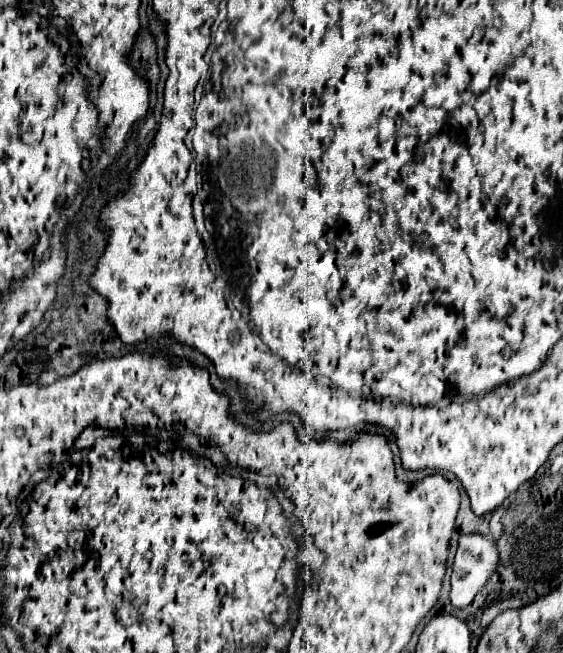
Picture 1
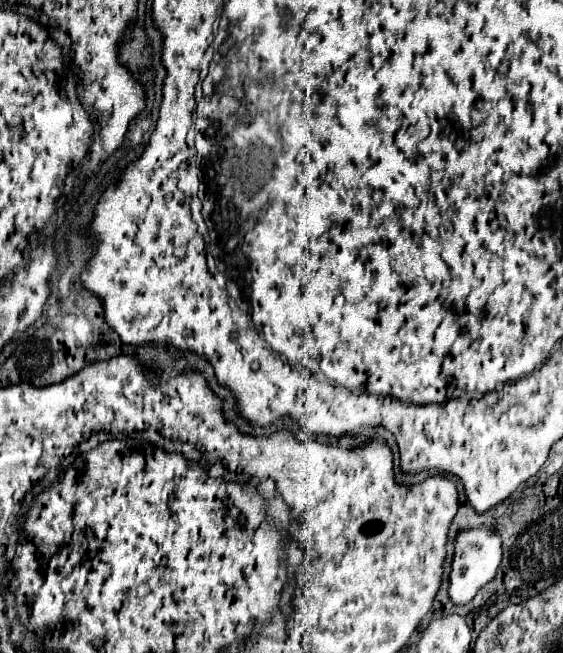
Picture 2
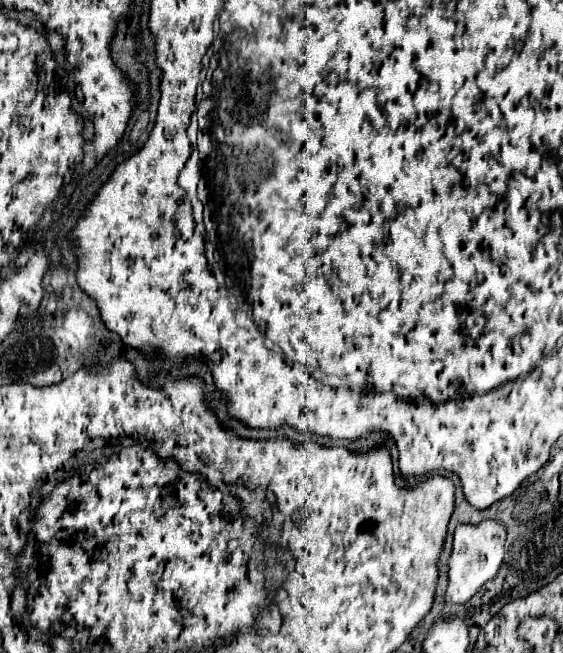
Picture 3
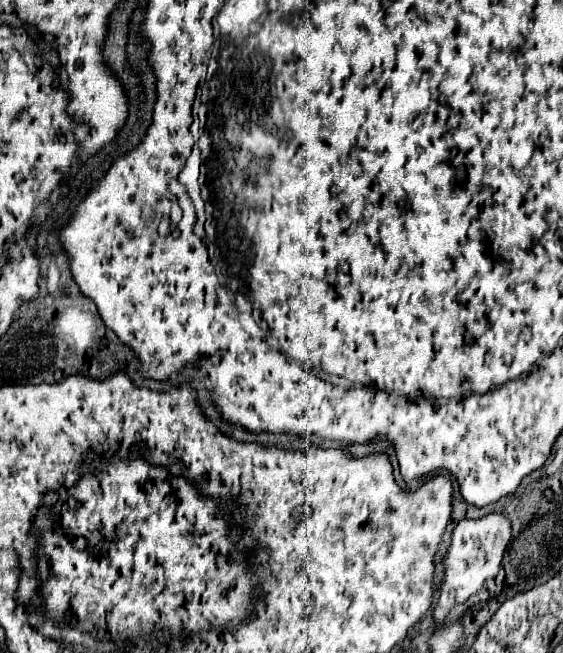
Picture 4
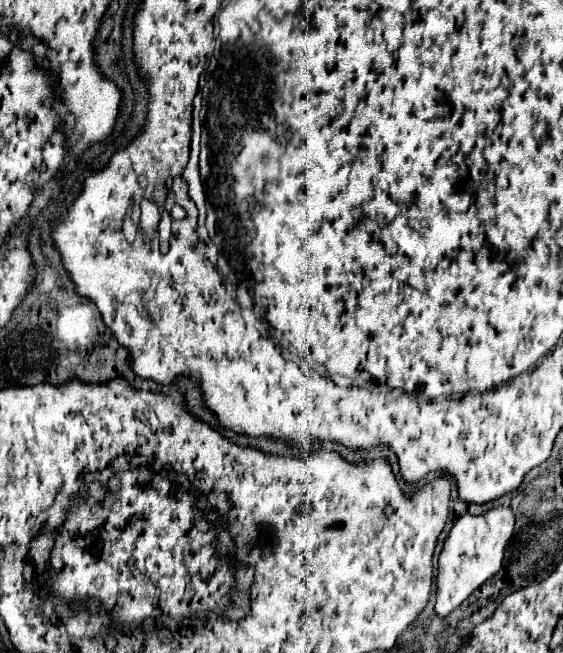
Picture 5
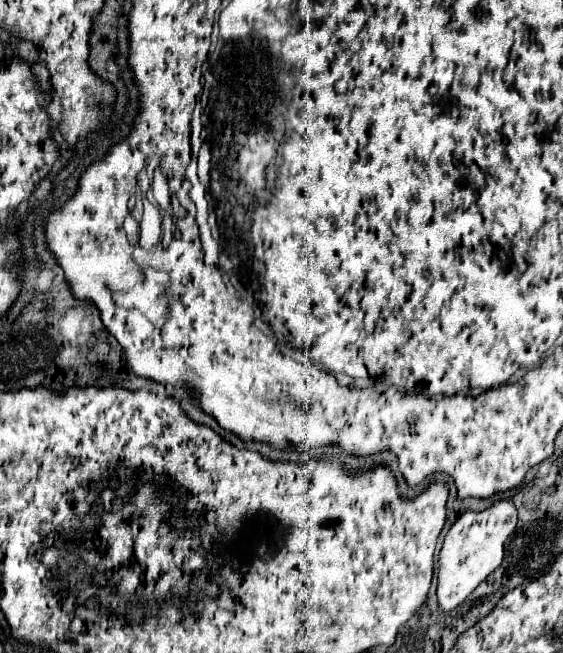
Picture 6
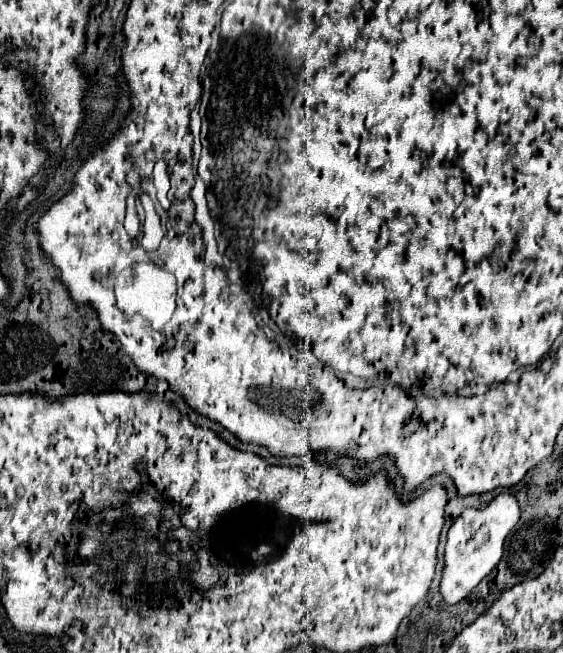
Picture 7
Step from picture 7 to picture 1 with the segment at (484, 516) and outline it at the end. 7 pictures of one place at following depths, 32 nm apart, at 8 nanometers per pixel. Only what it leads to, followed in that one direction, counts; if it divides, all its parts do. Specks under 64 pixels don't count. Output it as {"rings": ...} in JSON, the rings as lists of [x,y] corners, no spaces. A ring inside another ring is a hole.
{"rings":[[[480,532],[462,534],[452,566],[450,600],[454,608],[468,606],[478,590],[492,578],[498,568],[496,540]]]}

